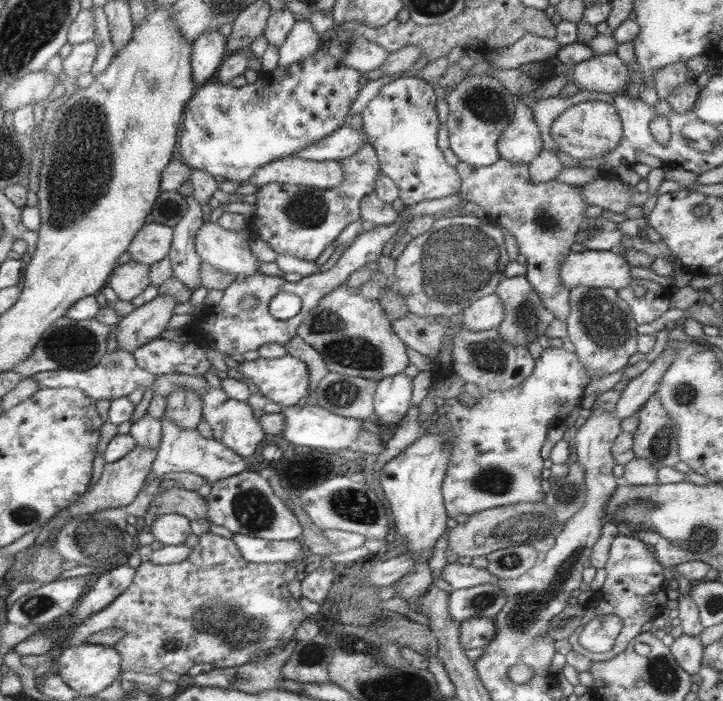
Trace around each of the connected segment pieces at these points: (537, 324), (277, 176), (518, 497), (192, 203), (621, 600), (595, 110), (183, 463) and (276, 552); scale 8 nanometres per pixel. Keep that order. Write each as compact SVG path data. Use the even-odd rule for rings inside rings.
M524 275L502 278L494 288L494 293L500 298L504 308L503 320L497 326L501 339L511 346L523 345L527 348L526 344L536 341L537 335L545 335L545 327L554 316L541 304L538 294L531 288Z
M294 156L262 165L250 174L249 184L260 187L270 182L333 189L346 178L344 164L335 160L303 160Z
M547 347L534 360L531 374L518 385L498 391L483 388L481 398L471 407L460 404L455 397L444 399L443 405L437 407L434 417L423 425L423 430L425 435L451 436L451 441L446 442L452 446L451 456L441 485L446 515L454 519L461 513L470 515L497 506L543 500L546 493L541 491L543 459L539 455L539 448L545 442L547 429L560 424L573 408L580 406L583 390L589 380L588 372L574 352L562 347Z
M193 195L184 196L186 212L175 227L167 258L172 268L172 277L188 288L189 296L200 287L199 255L195 252L193 241L199 226L203 224L200 204Z
M618 532L613 537L609 555L607 556L608 558L604 565L606 573L605 581L598 592L587 602L583 618L591 621L595 616L614 614L618 616L623 624L621 631L615 643L613 643L611 650L604 653L589 652L589 650L583 648L579 643L577 644L578 638L575 632L568 638L571 651L578 652L595 662L606 662L616 654L623 652L627 648L627 645L631 643L631 640L646 628L649 621L664 615L665 601L667 601L664 592L665 587L663 586L663 581L669 578L667 570L657 562L657 559L651 554L651 548L643 541Z
M599 99L587 100L567 108L553 120L549 128L551 140L555 142L557 152L567 154L571 159L599 158L617 147L621 140L622 125L611 104Z
M165 412L160 416L160 425L160 443L156 448L154 462L149 474L145 477L143 486L167 472L192 472L204 478L205 482L212 484L216 480L243 472L248 468L248 462L244 457L235 454L233 450L213 438L204 438L197 433L196 429L184 429L177 426Z
M232 533L231 540L246 562L257 564L283 562L286 564L293 560L300 560L307 555L305 547L297 543L295 539L268 541L249 535Z

